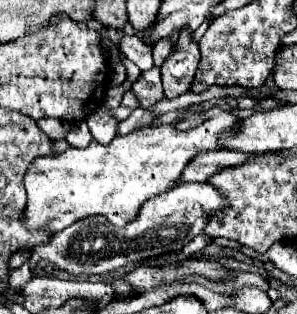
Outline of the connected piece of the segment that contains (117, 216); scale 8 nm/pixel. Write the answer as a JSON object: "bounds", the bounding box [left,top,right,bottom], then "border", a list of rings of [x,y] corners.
{"bounds":[25,106,239,234],"border":[[[215,106],[205,112],[207,120],[191,130],[177,130],[175,122],[147,126],[125,136],[117,136],[107,146],[93,140],[87,148],[69,146],[63,154],[39,156],[25,174],[27,228],[49,226],[49,230],[55,234],[65,226],[95,214],[107,216],[109,222],[119,228],[131,224],[139,208],[149,198],[179,186],[183,168],[199,152],[221,150],[221,134],[235,132],[239,124],[239,118],[233,110],[223,110]]]}

